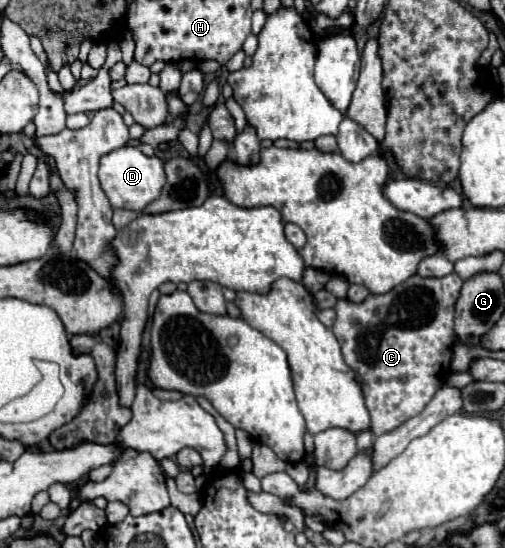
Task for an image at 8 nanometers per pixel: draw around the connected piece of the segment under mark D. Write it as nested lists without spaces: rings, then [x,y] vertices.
[[[125,146],[101,158],[99,180],[113,208],[127,208],[127,210],[143,212],[153,200],[159,198],[165,186],[165,160],[159,156],[145,156],[135,146]]]

